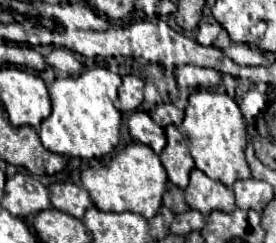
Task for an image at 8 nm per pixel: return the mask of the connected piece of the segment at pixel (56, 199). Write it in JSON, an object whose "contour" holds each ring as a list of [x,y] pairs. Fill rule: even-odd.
{"contour":[[[54,183],[54,185],[48,187],[48,191],[50,191],[52,207],[56,207],[56,209],[72,215],[72,217],[82,219],[86,209],[92,207],[88,191],[84,187],[80,187],[80,185],[74,185],[74,183]]]}

